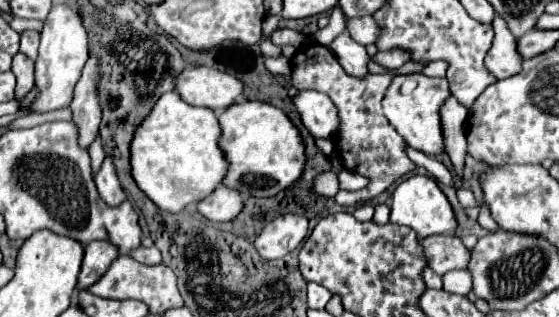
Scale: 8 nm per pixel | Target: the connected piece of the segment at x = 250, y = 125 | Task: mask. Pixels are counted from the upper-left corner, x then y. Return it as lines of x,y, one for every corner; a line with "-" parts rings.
236,101
228,109
224,109
224,113
220,113
218,121
222,129
220,149
224,151
224,157
228,161
228,171
222,179
222,185
240,191
242,197
272,197
290,187
302,175
306,161
302,137
298,129
292,125
292,121
278,107
272,107
264,101

